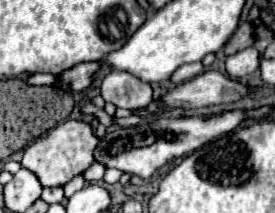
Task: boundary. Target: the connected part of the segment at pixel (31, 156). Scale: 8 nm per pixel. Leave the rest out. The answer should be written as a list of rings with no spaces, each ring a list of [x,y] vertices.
[[[69,119],[57,125],[53,131],[49,131],[43,139],[33,141],[25,149],[21,165],[33,171],[43,187],[63,187],[67,181],[81,175],[85,169],[89,169],[95,163],[93,153],[97,145],[99,145],[99,137],[93,133],[91,123],[81,119]]]

